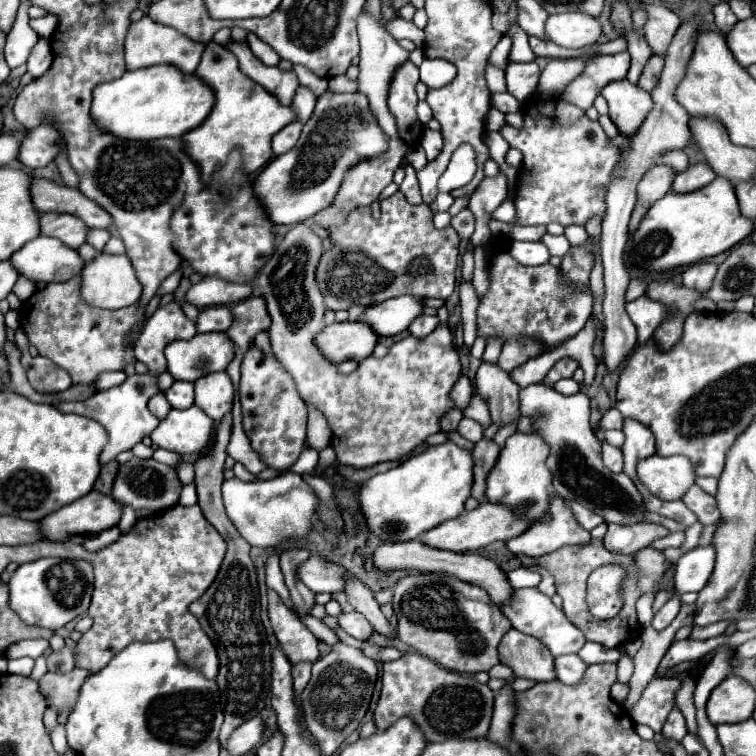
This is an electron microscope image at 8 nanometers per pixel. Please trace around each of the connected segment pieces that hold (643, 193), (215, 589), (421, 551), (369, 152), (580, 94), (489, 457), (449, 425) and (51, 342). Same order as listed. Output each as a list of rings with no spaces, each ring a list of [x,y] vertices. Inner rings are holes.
[[[664,165],[652,167],[642,177],[642,181],[638,185],[638,203],[636,203],[636,209],[630,219],[630,233],[634,233],[638,229],[646,211],[672,189],[672,179],[674,179],[674,171]]]
[[[228,413],[216,431],[216,443],[210,449],[208,455],[196,461],[196,489],[198,489],[198,505],[206,517],[206,521],[224,537],[228,549],[224,555],[224,563],[216,575],[216,581],[208,587],[208,591],[190,605],[190,613],[200,621],[206,635],[212,639],[220,669],[216,675],[216,683],[220,689],[220,703],[224,711],[224,725],[220,731],[220,743],[224,747],[230,733],[242,725],[244,721],[256,717],[264,705],[266,697],[270,693],[270,643],[266,641],[266,631],[260,621],[260,597],[258,597],[258,583],[256,583],[256,571],[250,561],[250,545],[240,537],[236,527],[230,523],[224,505],[222,505],[222,493],[220,485],[224,481],[222,469],[226,461],[226,445],[230,441],[230,429],[232,429],[232,415]]]
[[[408,541],[408,543],[382,543],[376,547],[374,551],[374,567],[382,573],[394,573],[394,571],[406,571],[406,573],[448,573],[454,575],[456,579],[464,581],[464,583],[472,583],[482,587],[484,591],[488,591],[490,599],[498,605],[502,605],[508,599],[508,579],[504,577],[504,571],[490,559],[478,555],[478,553],[450,553],[450,551],[440,551],[440,549],[432,549],[424,543],[416,541]]]
[[[328,89],[318,97],[316,109],[308,123],[304,123],[296,147],[280,157],[274,157],[256,177],[254,193],[264,203],[276,225],[296,225],[332,205],[348,167],[376,157],[386,149],[388,137],[376,123],[366,95],[332,93]]]
[[[626,51],[614,55],[590,55],[586,59],[584,71],[562,91],[560,97],[586,111],[588,107],[592,107],[602,87],[606,87],[610,81],[626,77],[628,65],[630,59]]]
[[[480,439],[474,447],[474,487],[472,487],[472,497],[478,501],[484,501],[484,489],[486,489],[486,475],[490,469],[496,465],[500,447],[492,439]]]
[[[454,408],[448,411],[448,413],[446,413],[446,415],[444,415],[440,421],[442,431],[448,432],[456,430],[458,423],[462,418],[463,414],[461,410]]]
[[[80,276],[64,283],[48,283],[28,299],[28,305],[22,303],[18,315],[30,345],[34,345],[42,357],[52,359],[68,371],[72,383],[90,385],[102,371],[122,371],[126,363],[136,361],[132,349],[124,345],[124,339],[130,329],[144,325],[144,309],[138,303],[116,311],[90,307],[80,299],[80,286]]]

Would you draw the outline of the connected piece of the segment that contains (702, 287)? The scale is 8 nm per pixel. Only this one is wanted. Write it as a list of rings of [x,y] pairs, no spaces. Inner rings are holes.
[[[700,261],[696,265],[690,265],[682,275],[684,285],[698,289],[698,291],[706,291],[706,289],[710,289],[716,271],[718,271],[718,265],[710,263],[710,261]]]

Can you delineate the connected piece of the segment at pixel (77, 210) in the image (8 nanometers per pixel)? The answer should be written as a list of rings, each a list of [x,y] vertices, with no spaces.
[[[34,179],[32,197],[40,213],[72,213],[80,217],[90,229],[110,229],[114,225],[114,219],[108,215],[108,211],[82,195],[78,189],[56,185],[46,179]]]

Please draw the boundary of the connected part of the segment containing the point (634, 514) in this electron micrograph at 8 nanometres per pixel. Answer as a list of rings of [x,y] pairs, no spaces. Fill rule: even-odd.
[[[534,383],[528,385],[524,389],[520,389],[520,413],[524,417],[530,417],[532,421],[532,429],[546,441],[546,445],[550,447],[550,455],[546,459],[546,465],[554,477],[554,489],[560,497],[564,499],[572,499],[584,507],[588,507],[590,511],[602,515],[606,519],[606,523],[624,523],[624,525],[632,525],[638,521],[644,521],[642,513],[646,511],[642,495],[638,493],[636,485],[632,483],[632,479],[626,473],[610,473],[604,465],[602,465],[602,455],[600,455],[600,443],[596,443],[596,435],[590,427],[590,399],[586,397],[586,393],[576,393],[576,395],[562,395],[558,393],[554,387],[544,387],[544,383]]]

